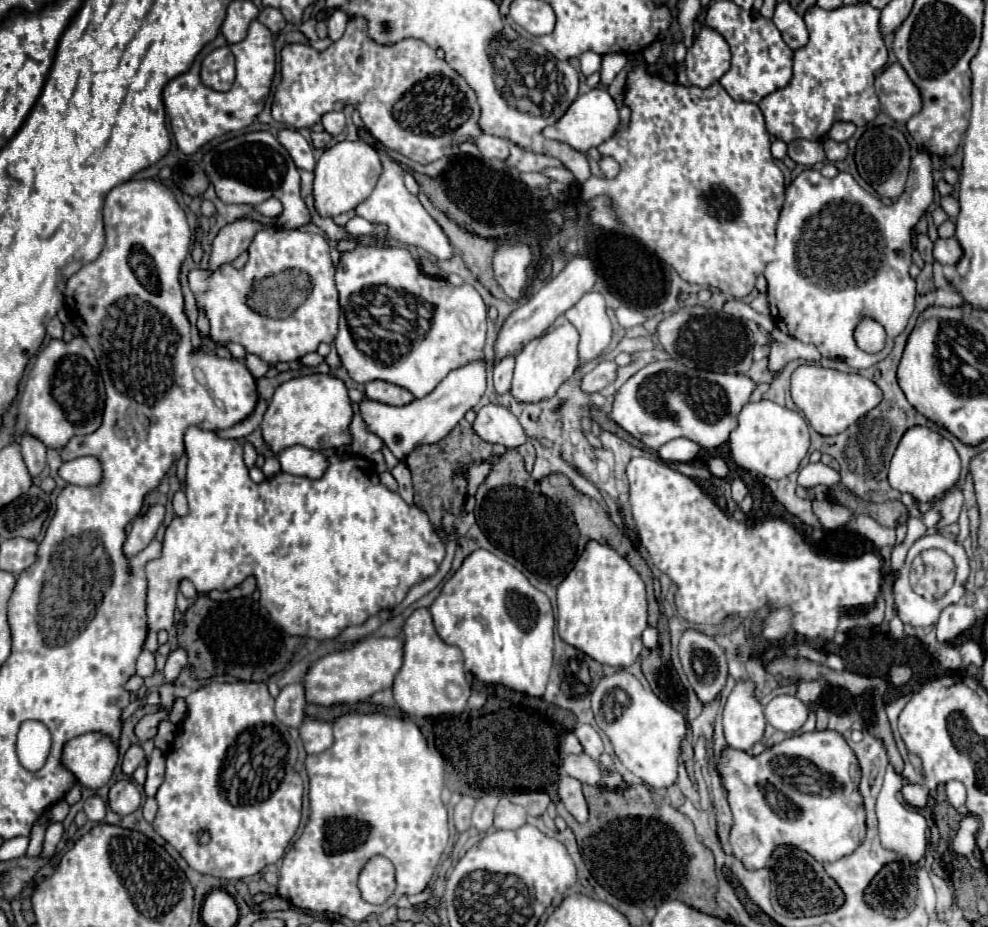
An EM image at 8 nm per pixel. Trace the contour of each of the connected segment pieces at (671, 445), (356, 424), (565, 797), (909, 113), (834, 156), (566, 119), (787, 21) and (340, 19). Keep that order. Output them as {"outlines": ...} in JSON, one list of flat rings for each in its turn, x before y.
{"outlines":[[[673,439,659,449,659,457,667,463,689,463,695,459,699,445,689,439]],[[353,405,353,419,349,425,349,433,351,433,351,449,355,455,371,457,375,451,383,449,383,441,379,441,379,437,375,437,373,433,367,433,363,419,357,411,357,405]],[[565,775,559,781,559,797,565,803,567,811,579,821,579,823,587,823,589,819,589,811,587,811,587,803,585,797,581,793,581,783,569,775]],[[893,63,883,69,875,79,875,89,881,101,881,109,897,123,907,123,923,107,919,87,909,79,901,63]],[[825,139,825,143,823,143,823,147,825,147,825,157,827,157,827,161,841,161,841,159,845,159,845,155,847,155,847,145,845,143,837,143,837,141,833,141,833,139]],[[595,87,589,93,579,95,557,123,547,125,543,129,543,135,545,135,545,139,553,139,553,141,573,147,579,153,587,153,589,149,599,147,603,141,607,141,615,133,617,127,619,127,619,111,615,107,615,101,607,93,607,89]],[[787,1,779,3,777,5,777,11,773,15,773,23,777,25,777,29,781,31,783,35,783,41,795,51,795,49,801,49,807,45,809,41,809,31,807,31,807,25,803,21,803,17,799,17,791,5]],[[335,11,335,13,329,17,327,27,329,27,329,37,331,37,331,41,337,41,337,39,345,33,347,21,349,21,349,17,347,17,343,11]]]}

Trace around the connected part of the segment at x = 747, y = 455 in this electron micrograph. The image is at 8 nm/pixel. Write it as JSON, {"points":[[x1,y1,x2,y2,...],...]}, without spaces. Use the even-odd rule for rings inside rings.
{"points":[[773,401,747,403,739,413,739,425,729,435,729,447,735,463,755,475,783,479,795,473,809,451,809,427,805,419]]}

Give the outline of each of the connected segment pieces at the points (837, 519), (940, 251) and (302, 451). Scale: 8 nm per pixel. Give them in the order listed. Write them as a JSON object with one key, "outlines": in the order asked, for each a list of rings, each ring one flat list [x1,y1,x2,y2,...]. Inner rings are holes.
{"outlines":[[[813,501,813,513,825,529,837,529,851,519,851,511,839,503,831,501]],[[955,237,949,239,937,239,935,247,933,247,933,257,941,263,941,265,955,265,961,261,963,257,963,249,959,245,959,241]],[[301,445,289,447,283,453,279,453,279,463,285,473,301,475,301,477,309,477,309,479,323,477,329,467,329,461,323,453,317,453,313,449,301,447]]]}

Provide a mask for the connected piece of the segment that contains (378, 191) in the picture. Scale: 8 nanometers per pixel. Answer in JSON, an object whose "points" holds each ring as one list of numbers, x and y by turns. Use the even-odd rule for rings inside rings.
{"points":[[381,153,381,163,383,163,383,171,379,175,379,181,377,181,373,193,355,207,355,213,359,217,365,217,367,221,385,223,389,227,387,239,395,239,403,245,417,245,439,259,449,259,453,253,453,247,451,247,449,239,445,237,445,233,441,231,441,227,431,219,431,215,419,203,419,199,407,191,405,181,403,181,405,169,399,163,395,163,393,159,389,159,387,153]]}

